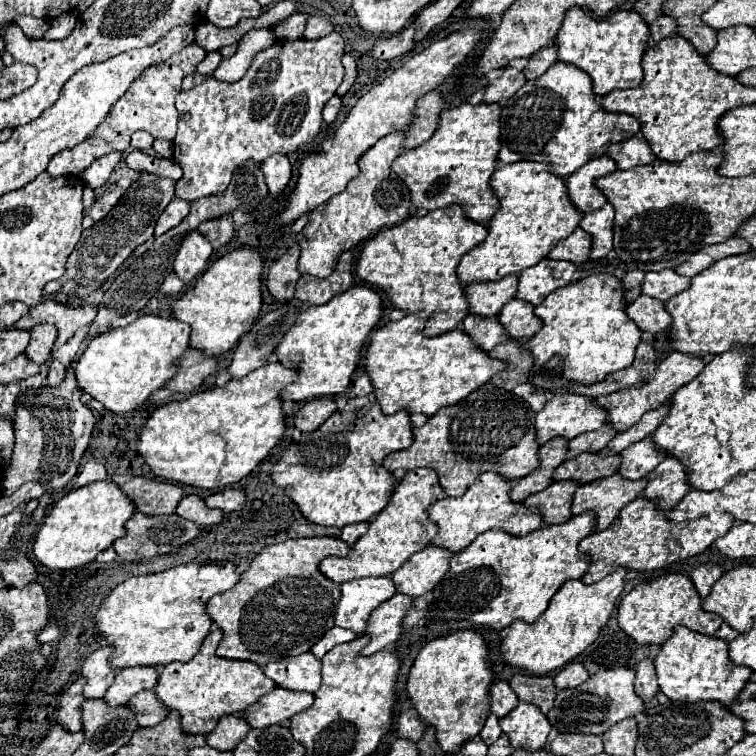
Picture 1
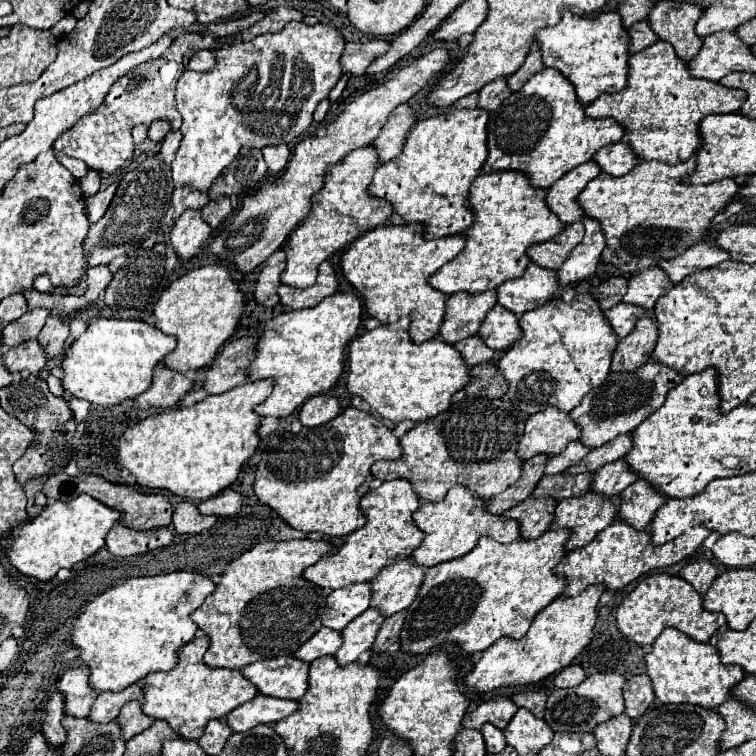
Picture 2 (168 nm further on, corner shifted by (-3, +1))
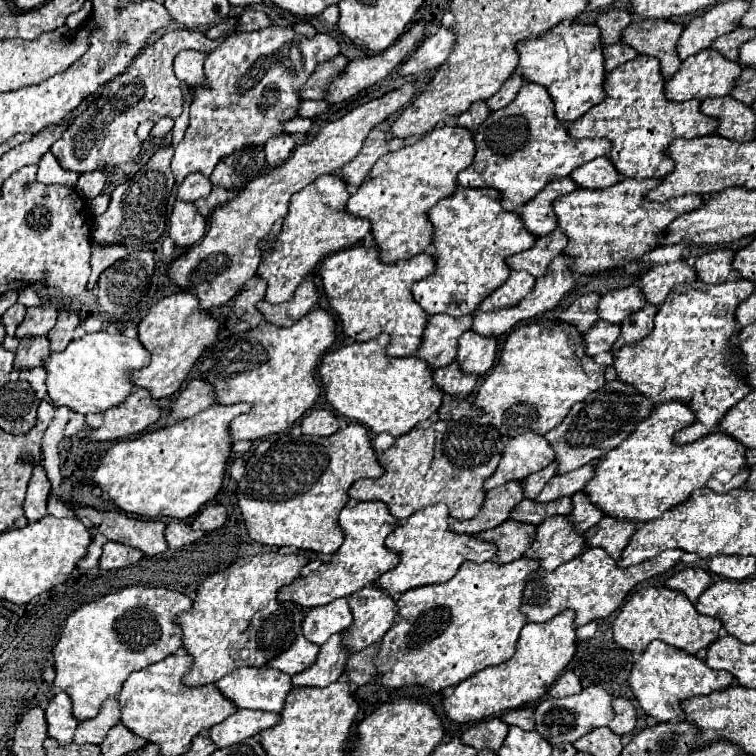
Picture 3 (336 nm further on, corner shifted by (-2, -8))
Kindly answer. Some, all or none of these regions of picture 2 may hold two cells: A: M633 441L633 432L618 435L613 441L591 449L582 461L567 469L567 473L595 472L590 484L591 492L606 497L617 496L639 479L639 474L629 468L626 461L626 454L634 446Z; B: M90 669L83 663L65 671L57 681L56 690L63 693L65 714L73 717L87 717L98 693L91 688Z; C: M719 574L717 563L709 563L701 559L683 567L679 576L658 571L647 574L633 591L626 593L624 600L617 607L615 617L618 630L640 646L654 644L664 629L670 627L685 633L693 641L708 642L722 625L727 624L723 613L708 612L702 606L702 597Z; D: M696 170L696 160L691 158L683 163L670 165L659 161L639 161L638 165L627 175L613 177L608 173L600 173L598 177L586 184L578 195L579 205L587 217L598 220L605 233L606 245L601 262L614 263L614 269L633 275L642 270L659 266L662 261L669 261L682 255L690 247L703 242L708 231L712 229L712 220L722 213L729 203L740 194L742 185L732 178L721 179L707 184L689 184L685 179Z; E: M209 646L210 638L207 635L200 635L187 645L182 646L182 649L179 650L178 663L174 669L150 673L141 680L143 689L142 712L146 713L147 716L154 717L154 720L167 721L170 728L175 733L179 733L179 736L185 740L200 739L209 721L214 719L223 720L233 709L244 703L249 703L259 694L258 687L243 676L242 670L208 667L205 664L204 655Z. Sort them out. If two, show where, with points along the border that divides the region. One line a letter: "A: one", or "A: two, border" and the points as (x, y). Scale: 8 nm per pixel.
A: two, border (625, 458), (622, 456), (612, 460), (594, 471)
B: one
C: two, border (679, 576), (691, 586), (702, 596)
D: one
E: one

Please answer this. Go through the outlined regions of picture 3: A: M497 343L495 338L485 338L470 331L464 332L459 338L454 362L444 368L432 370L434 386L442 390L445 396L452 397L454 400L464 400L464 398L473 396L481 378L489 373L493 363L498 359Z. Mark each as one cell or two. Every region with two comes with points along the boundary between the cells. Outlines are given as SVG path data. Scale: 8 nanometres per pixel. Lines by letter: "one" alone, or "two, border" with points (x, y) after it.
A: two, border (454, 361), (464, 373), (477, 375), (480, 378)

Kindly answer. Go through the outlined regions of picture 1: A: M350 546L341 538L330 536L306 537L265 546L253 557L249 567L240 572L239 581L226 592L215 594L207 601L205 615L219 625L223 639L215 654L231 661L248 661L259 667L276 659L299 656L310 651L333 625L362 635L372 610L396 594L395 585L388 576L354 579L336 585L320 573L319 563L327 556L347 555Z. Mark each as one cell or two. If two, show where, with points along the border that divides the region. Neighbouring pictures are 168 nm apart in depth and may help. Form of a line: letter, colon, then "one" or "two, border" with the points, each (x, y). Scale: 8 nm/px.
A: two, border (340, 585), (339, 597), (333, 616), (334, 624)

